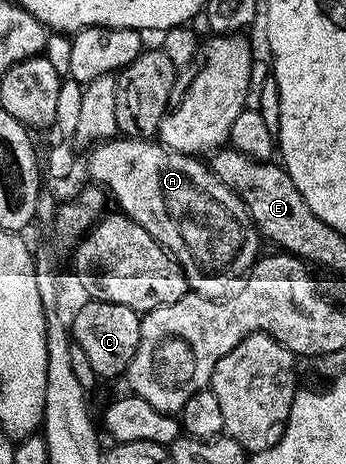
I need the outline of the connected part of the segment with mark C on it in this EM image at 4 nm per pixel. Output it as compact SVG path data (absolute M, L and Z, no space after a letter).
M86 300L75 312L74 322L72 318L68 329L73 345L79 346L88 355L88 360L92 363L92 372L96 372L99 379L121 379L132 364L132 356L136 356L136 348L140 344L141 323L139 311L124 304Z

